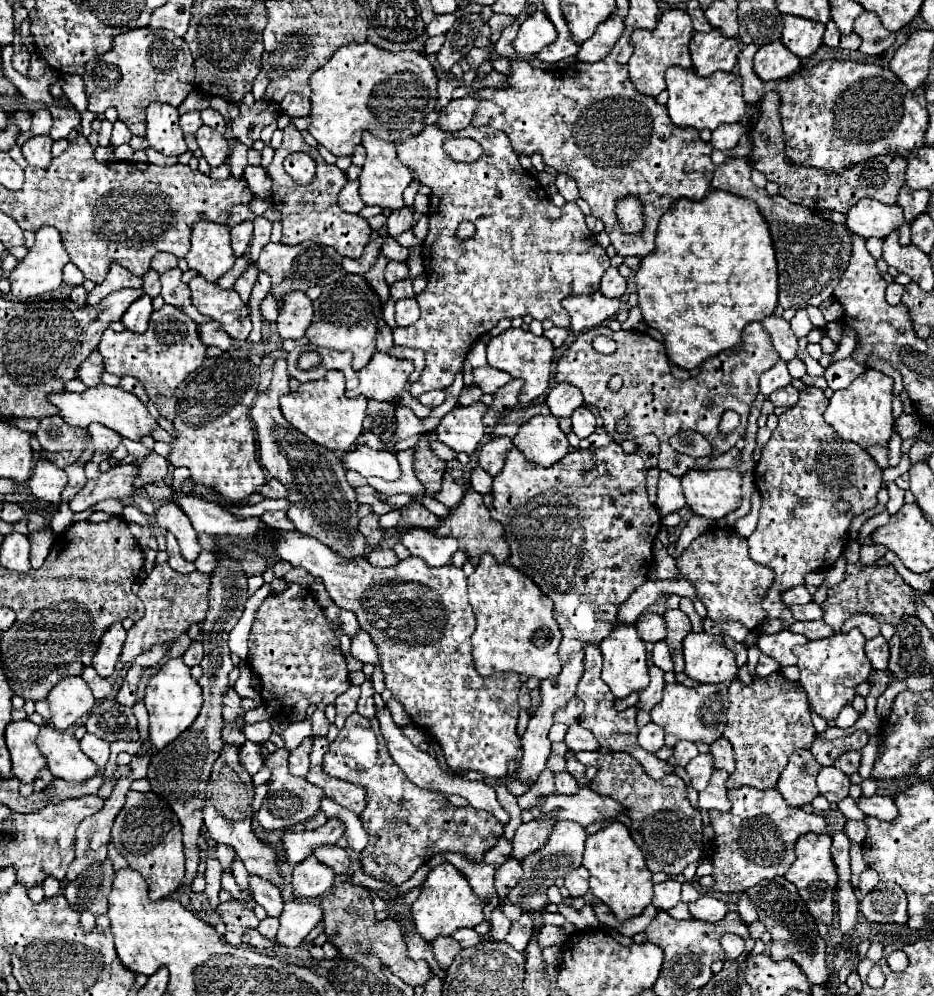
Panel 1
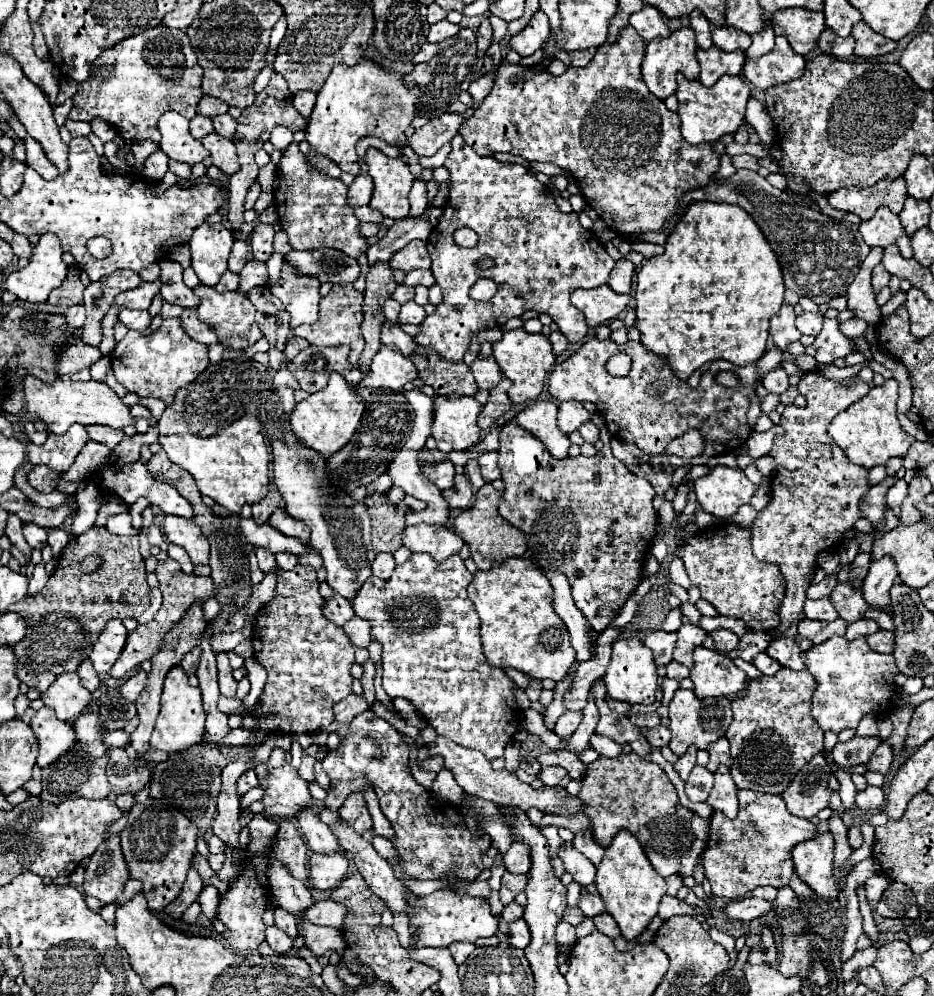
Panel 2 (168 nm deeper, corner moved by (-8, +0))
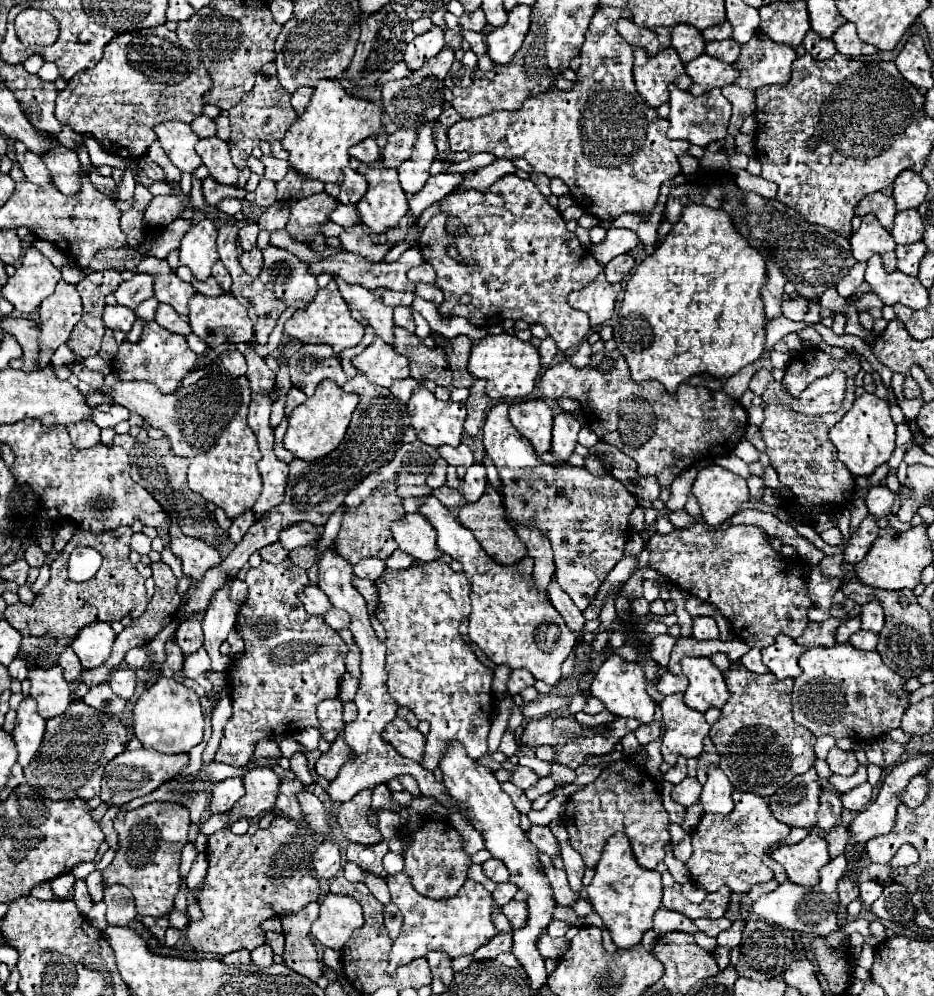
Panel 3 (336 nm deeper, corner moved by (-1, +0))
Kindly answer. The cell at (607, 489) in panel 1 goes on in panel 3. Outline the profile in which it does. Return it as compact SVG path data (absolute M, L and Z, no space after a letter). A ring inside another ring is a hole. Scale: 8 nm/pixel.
M498 403L488 411L484 429L482 429L482 441L486 453L492 457L500 477L502 477L502 491L504 491L504 509L514 517L516 521L530 521L530 525L538 525L542 533L550 539L554 561L556 561L556 579L558 585L570 595L574 605L584 611L590 601L594 599L598 587L606 579L606 575L614 569L614 565L624 557L624 545L630 535L628 527L628 515L636 507L636 499L624 489L624 485L614 479L612 475L594 477L584 467L572 467L572 465L546 465L540 461L540 457L534 453L532 445L522 437L514 425L508 419L508 403Z

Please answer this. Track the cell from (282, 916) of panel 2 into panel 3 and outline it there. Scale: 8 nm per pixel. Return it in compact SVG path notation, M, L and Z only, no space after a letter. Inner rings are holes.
M266 933L266 945L270 945L274 955L284 951L284 933Z

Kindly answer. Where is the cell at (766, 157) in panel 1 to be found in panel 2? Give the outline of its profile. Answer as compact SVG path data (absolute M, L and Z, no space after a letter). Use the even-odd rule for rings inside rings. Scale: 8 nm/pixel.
M881 179L873 187L845 187L829 193L827 201L835 209L853 211L861 219L867 219L875 213L877 207L889 207L893 213L901 213L903 203L907 199L905 179Z

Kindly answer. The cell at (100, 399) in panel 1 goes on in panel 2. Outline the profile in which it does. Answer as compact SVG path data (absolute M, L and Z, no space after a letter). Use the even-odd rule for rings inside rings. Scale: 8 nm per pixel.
M27 375L25 387L25 409L31 419L43 419L47 429L55 435L63 435L73 423L81 425L109 425L113 429L123 429L135 423L129 405L121 401L103 381L71 381L67 375L59 377L53 385L45 385L39 379Z

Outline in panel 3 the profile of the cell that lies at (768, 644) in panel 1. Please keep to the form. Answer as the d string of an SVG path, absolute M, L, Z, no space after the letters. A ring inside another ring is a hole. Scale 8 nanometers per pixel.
M778 635L770 647L762 649L762 661L766 663L770 673L774 673L774 677L778 677L778 679L792 677L792 679L796 679L800 675L798 657L804 651L806 649L796 645L794 639L786 637L786 635Z

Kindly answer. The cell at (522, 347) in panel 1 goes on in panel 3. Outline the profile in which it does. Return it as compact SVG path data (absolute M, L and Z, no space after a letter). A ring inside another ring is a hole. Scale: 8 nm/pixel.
M500 333L500 335L486 335L478 343L472 345L470 359L468 359L468 373L474 379L486 381L486 395L496 401L506 399L524 399L532 393L538 373L540 373L540 355L538 349L526 341L520 341L514 335Z

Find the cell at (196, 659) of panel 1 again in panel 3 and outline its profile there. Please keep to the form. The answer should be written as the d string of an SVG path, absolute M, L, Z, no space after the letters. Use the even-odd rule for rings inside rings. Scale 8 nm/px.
M172 637L166 643L166 659L162 663L162 675L172 677L178 671L182 671L182 649L178 649L176 637Z

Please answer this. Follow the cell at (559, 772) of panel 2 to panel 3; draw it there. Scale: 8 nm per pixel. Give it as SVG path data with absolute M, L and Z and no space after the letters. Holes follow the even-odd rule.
M516 767L514 771L512 771L512 775L510 775L510 783L514 783L518 789L522 789L522 791L526 791L526 789L530 789L532 785L536 785L536 781L538 781L538 775L532 771L532 769L528 769L528 767Z

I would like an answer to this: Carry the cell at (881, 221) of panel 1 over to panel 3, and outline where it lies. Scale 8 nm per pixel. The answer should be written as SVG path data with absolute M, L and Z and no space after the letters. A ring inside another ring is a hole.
M874 215L862 217L862 225L850 237L850 247L854 259L860 263L866 263L872 255L880 255L884 261L884 269L888 273L896 269L896 261L894 261L896 243L892 235L878 225L878 219Z

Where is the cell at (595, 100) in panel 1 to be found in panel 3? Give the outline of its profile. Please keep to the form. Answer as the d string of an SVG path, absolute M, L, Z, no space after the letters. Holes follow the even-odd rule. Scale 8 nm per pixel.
M598 7L586 31L586 41L582 45L582 65L578 69L578 81L574 83L572 91L560 91L554 87L542 93L542 97L530 97L530 101L526 101L524 109L518 113L494 111L478 119L462 119L448 129L450 149L454 153L492 153L494 157L508 161L522 157L536 173L560 177L570 187L574 203L600 221L614 221L626 211L650 213L658 201L660 185L680 173L678 155L686 153L690 143L668 139L668 121L660 119L656 109L650 109L650 105L646 105L634 89L632 47L626 45L626 41L622 41L616 31L616 21L630 17L632 15L628 9Z

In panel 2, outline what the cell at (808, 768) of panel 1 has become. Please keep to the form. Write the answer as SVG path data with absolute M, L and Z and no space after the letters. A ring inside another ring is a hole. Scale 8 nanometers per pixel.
M819 753L803 765L803 769L795 775L791 785L785 789L783 799L787 803L787 809L795 817L811 819L815 817L823 807L829 805L831 789L827 785L831 777L831 769L825 761L825 757Z

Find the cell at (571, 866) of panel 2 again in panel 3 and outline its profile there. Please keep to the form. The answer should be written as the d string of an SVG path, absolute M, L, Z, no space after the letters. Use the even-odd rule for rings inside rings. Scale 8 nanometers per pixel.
M530 825L530 829L526 831L526 837L544 853L548 853L550 857L558 855L560 853L560 845L558 841L554 839L552 831L548 825Z

